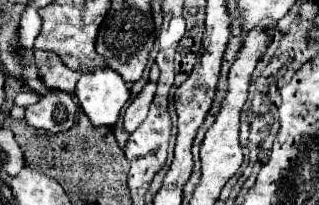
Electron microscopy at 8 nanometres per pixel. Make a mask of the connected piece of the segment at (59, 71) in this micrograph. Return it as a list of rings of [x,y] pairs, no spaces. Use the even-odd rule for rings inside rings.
[[[35,51],[37,59],[43,61],[43,77],[47,77],[47,87],[49,89],[63,89],[67,93],[75,91],[75,83],[79,79],[79,71],[71,71],[61,63],[61,59],[55,53],[45,53],[45,51]],[[49,59],[49,63],[45,63]]]

